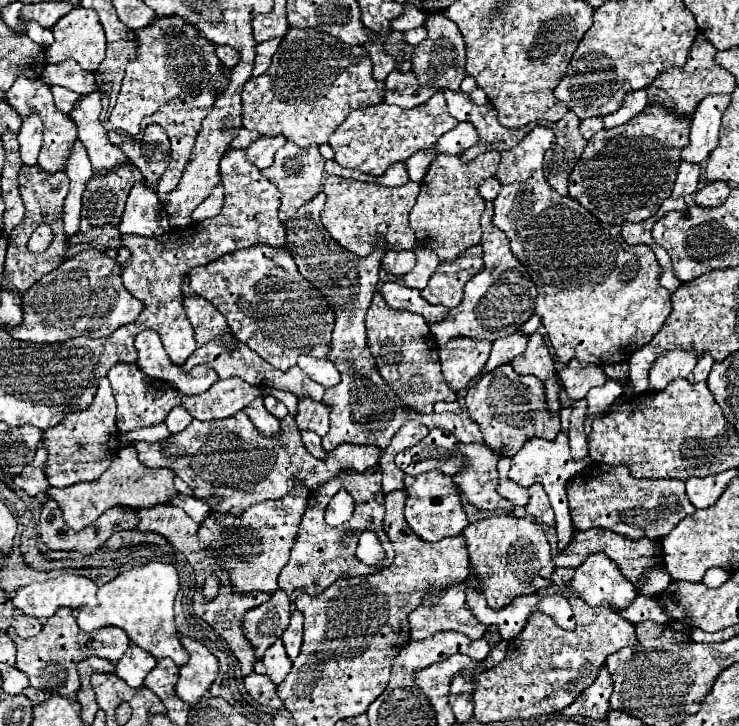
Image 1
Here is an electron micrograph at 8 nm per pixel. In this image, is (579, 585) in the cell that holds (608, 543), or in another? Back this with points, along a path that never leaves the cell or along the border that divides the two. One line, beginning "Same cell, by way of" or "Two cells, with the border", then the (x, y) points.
Two cells, with the border (575, 569), (586, 561), (588, 554), (603, 552), (608, 558), (611, 558), (611, 561), (618, 565), (622, 574), (639, 591)

